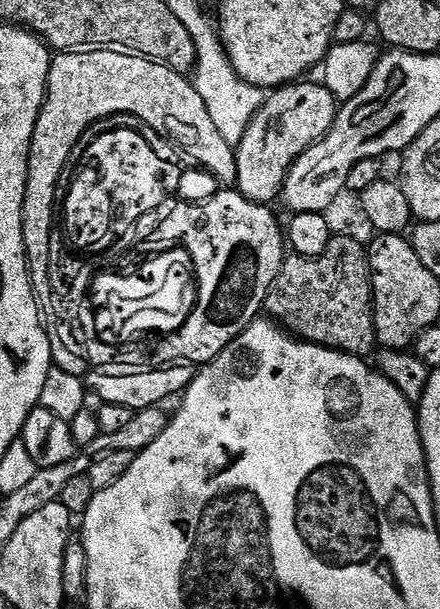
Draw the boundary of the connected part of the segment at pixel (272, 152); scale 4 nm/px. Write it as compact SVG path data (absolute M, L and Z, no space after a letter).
M297 82L286 84L277 88L265 99L264 104L258 110L256 117L250 122L245 137L242 138L236 150L236 182L235 187L250 202L255 204L271 205L272 200L279 201L284 191L284 183L291 170L293 162L310 146L314 146L326 133L331 130L338 111L338 101L325 88L323 83L304 84L308 82Z

